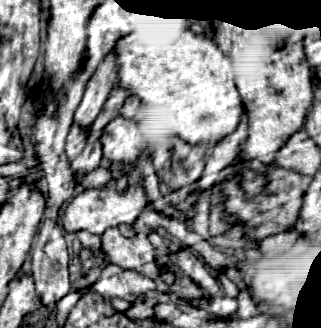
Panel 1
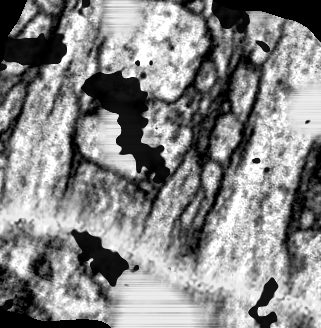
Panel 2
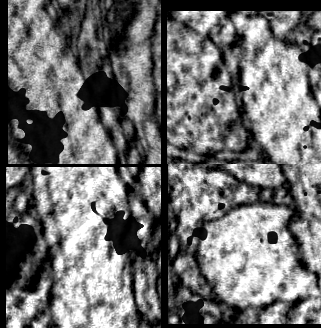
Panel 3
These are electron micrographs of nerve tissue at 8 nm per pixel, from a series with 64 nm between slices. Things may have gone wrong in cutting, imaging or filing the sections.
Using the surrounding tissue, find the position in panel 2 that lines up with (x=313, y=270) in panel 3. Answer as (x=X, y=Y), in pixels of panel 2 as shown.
(x=95, y=9)

